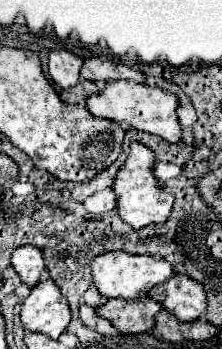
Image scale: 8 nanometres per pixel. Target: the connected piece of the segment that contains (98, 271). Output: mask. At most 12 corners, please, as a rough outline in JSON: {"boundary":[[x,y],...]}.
{"boundary":[[106,252],[92,260],[106,298],[140,302],[174,268],[152,256]]}

